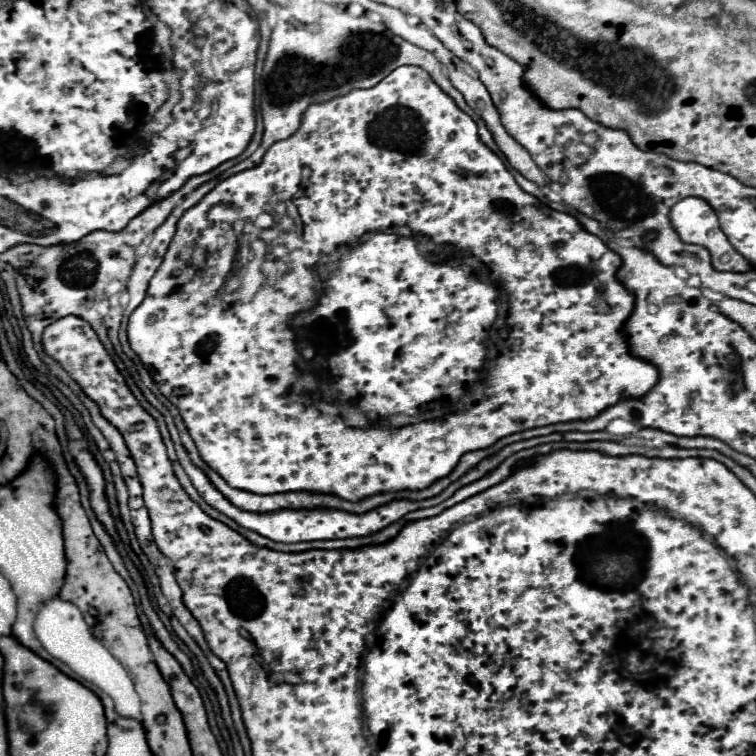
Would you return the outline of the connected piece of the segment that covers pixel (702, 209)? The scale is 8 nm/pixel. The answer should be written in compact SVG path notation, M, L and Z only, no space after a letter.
M685 198L681 202L677 202L671 208L671 222L677 230L677 234L681 236L683 242L687 244L699 244L705 246L711 252L711 260L713 260L713 268L715 270L731 270L731 272L749 272L749 262L737 254L737 250L733 250L733 246L729 244L727 236L723 236L719 222L717 222L717 214L713 212L713 208L701 200L701 198Z

